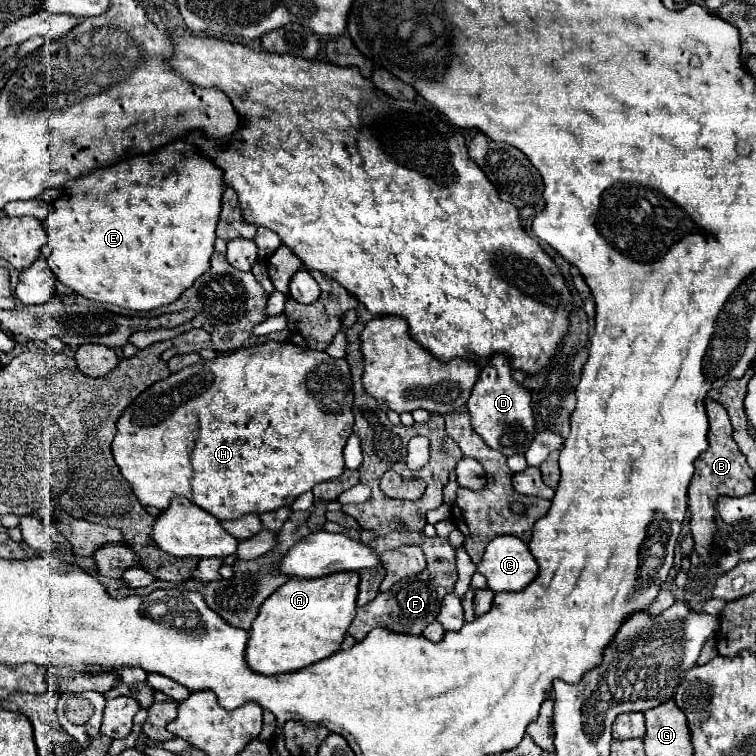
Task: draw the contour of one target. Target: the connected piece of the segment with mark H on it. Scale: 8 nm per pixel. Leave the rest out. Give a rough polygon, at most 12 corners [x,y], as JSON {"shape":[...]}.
{"shape":[[268,340],[118,418],[142,506],[218,520],[344,470],[344,358]]}

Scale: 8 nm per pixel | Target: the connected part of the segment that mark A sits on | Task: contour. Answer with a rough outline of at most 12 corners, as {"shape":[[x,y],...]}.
{"shape":[[358,572],[288,580],[246,646],[258,674],[334,654],[356,616]]}

